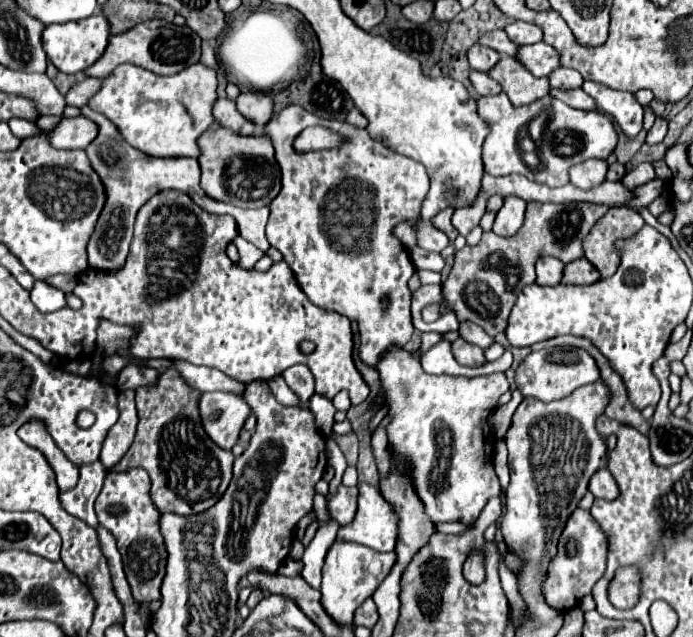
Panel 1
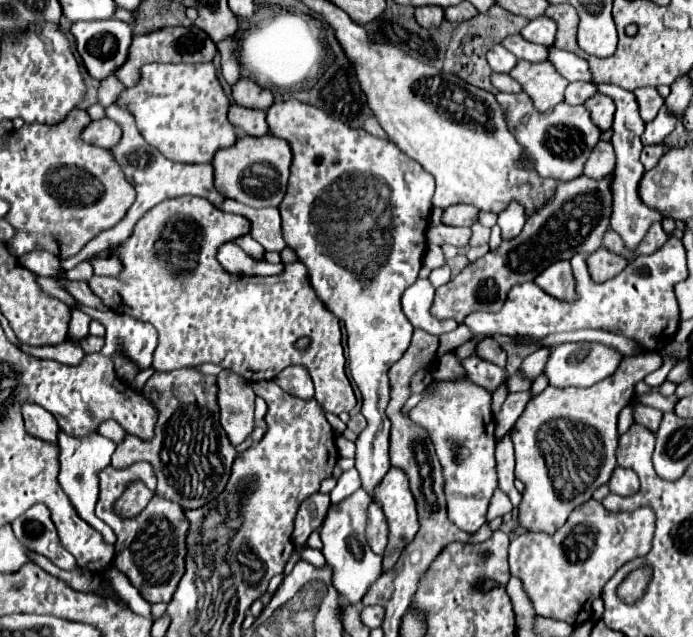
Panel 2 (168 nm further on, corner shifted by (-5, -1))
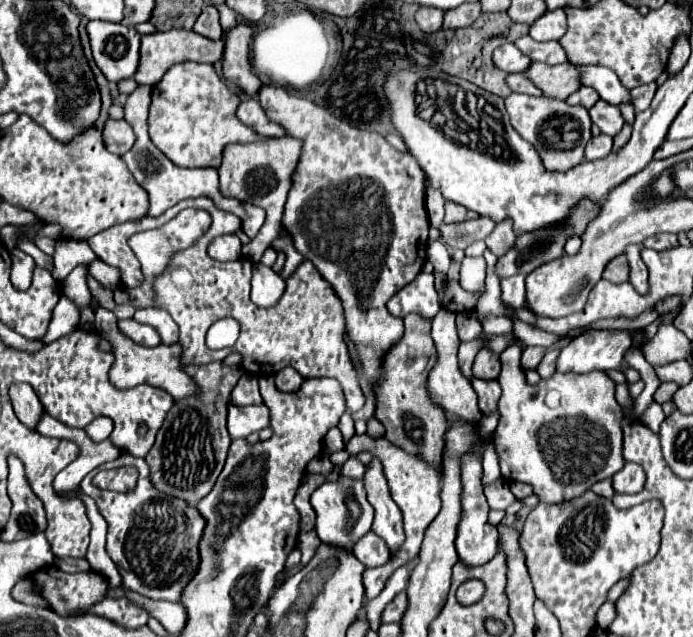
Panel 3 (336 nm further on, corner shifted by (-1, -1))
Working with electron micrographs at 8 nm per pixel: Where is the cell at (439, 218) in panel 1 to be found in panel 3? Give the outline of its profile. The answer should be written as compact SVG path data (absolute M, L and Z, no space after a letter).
M446 202L446 216L444 216L444 224L452 224L452 222L464 222L464 220L472 220L478 218L476 212L454 204L454 202Z

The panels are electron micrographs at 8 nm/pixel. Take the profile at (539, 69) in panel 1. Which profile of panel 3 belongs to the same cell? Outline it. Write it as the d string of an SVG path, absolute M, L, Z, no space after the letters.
M576 66L576 70L580 70L580 84L592 86L602 100L616 106L622 102L630 102L628 90L624 90L624 86L612 70L600 66Z

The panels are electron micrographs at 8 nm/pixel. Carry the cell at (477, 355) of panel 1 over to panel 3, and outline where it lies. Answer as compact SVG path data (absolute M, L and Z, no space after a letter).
M472 378L470 380L476 394L478 394L478 404L480 404L480 410L482 412L492 412L496 410L496 404L498 404L498 398L502 394L502 388L498 384L498 380L482 380L482 378Z

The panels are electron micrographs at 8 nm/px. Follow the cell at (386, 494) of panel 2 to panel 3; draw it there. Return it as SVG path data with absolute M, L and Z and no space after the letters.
M367 434L360 436L354 435L347 443L345 449L349 454L368 451L371 454L376 454L382 460L384 472L386 472L386 478L388 478L392 500L398 504L398 508L402 512L402 518L404 518L404 534L406 534L404 546L400 546L400 550L396 550L396 554L392 554L392 558L384 566L366 568L364 574L362 574L364 588L366 588L366 598L372 600L372 598L376 598L384 590L386 580L392 576L392 572L396 568L404 566L406 562L412 562L418 556L418 550L420 550L420 544L422 544L422 538L424 538L424 530L426 530L426 526L440 512L440 474L432 466L424 464L418 456L412 456L412 454L408 454L408 452L392 446L384 438L373 440Z

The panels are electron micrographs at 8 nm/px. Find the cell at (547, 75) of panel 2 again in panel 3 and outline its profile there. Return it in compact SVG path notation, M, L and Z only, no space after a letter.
M532 62L524 74L534 82L536 88L542 90L546 98L566 100L574 90L580 88L578 74L570 62L556 64L556 66Z

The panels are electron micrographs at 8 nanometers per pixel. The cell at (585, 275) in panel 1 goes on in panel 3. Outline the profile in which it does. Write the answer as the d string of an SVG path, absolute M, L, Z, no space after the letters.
M620 254L612 262L608 262L608 266L604 268L602 278L608 280L608 282L626 282L628 280L628 262L626 262L626 256Z

